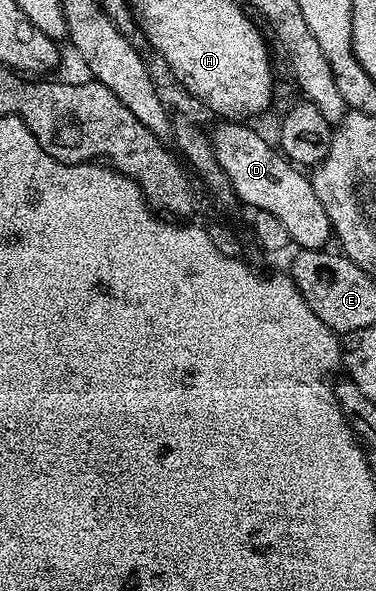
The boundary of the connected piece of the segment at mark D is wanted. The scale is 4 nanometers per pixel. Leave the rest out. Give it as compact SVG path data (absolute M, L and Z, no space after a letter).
M220 122L210 132L210 143L216 153L218 166L226 170L230 186L236 192L237 201L248 204L249 209L267 210L286 225L292 244L297 249L323 249L329 239L333 239L332 223L326 214L326 206L318 202L314 186L307 175L304 176L297 165L289 162L275 147L272 148L244 122Z

